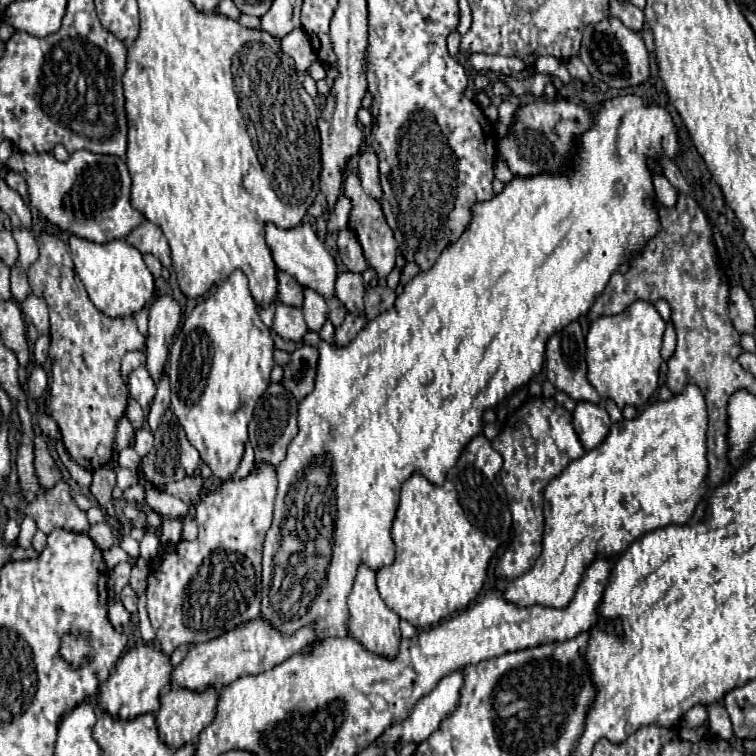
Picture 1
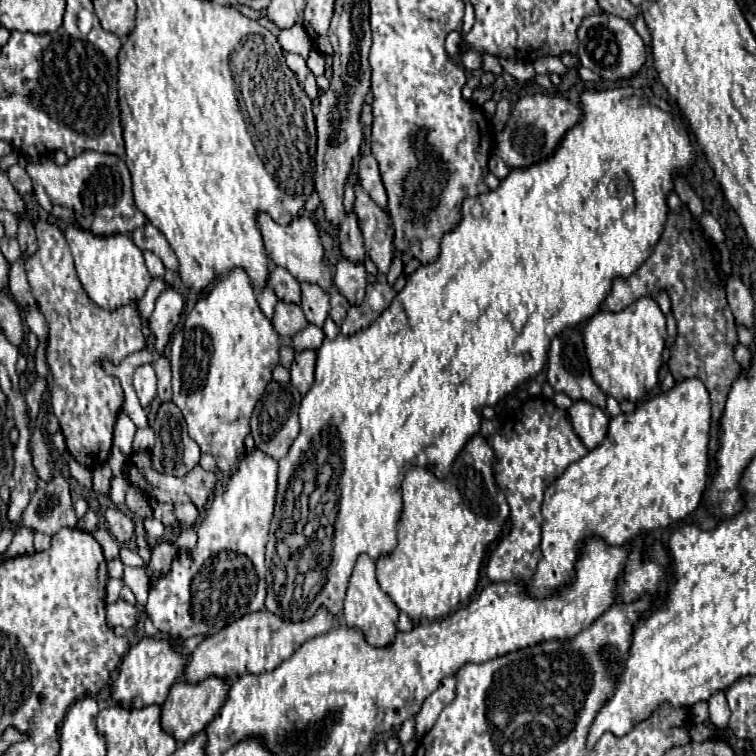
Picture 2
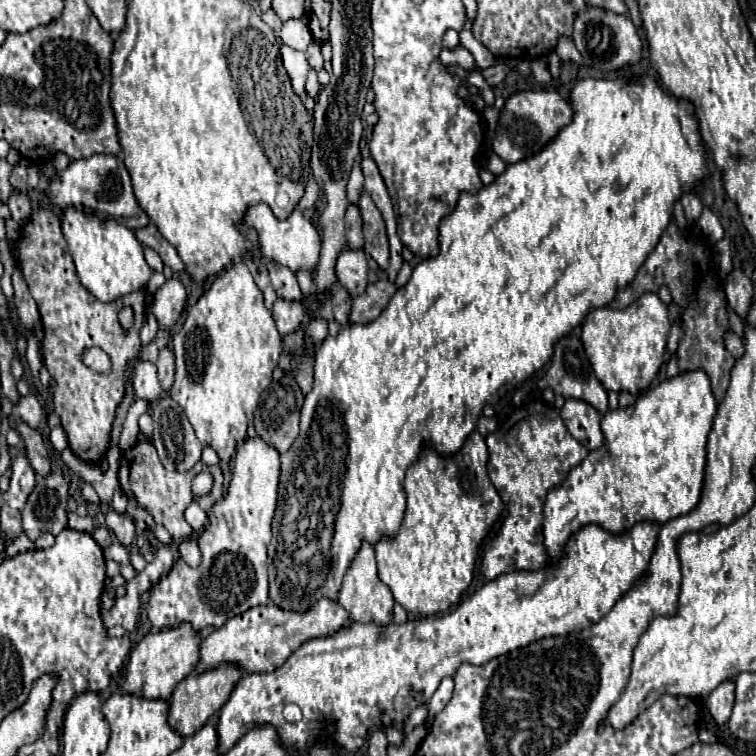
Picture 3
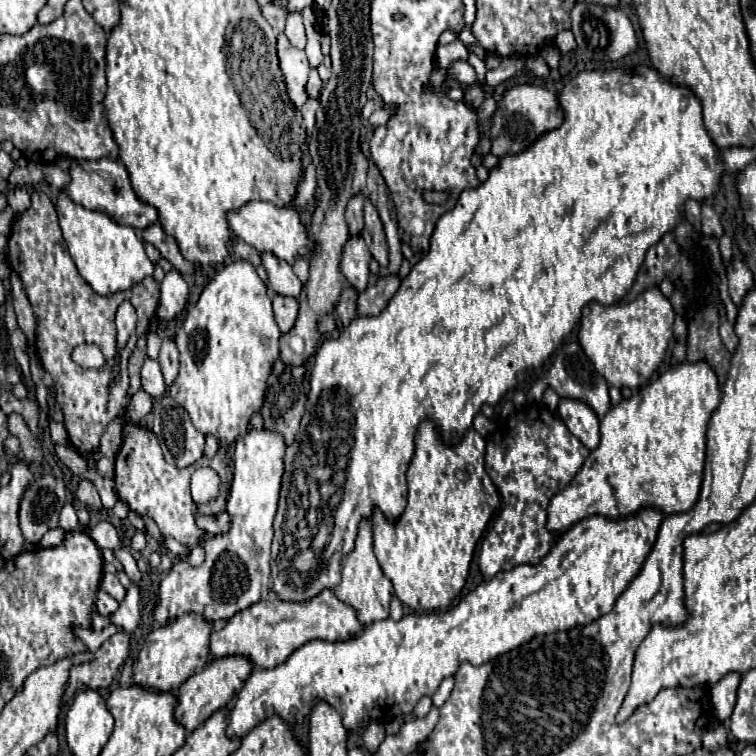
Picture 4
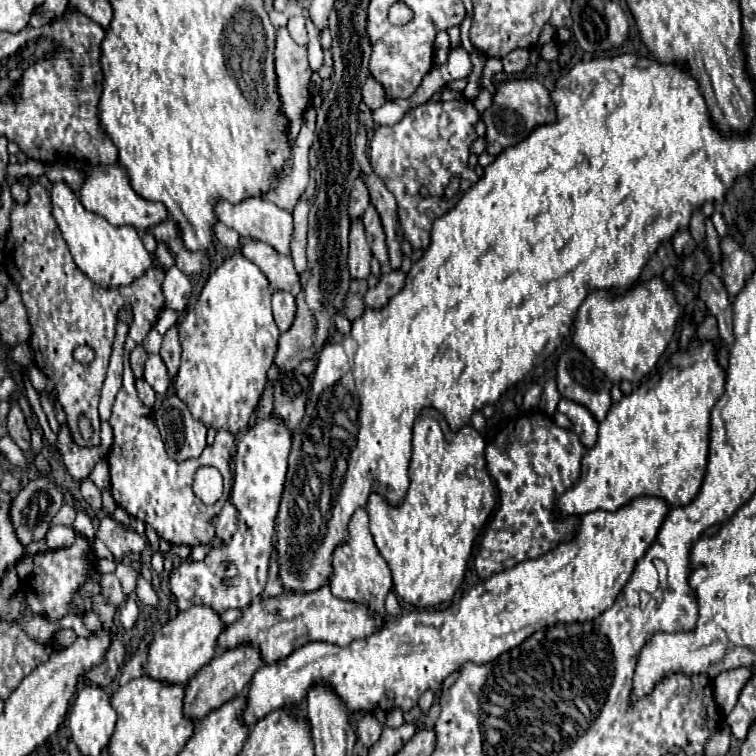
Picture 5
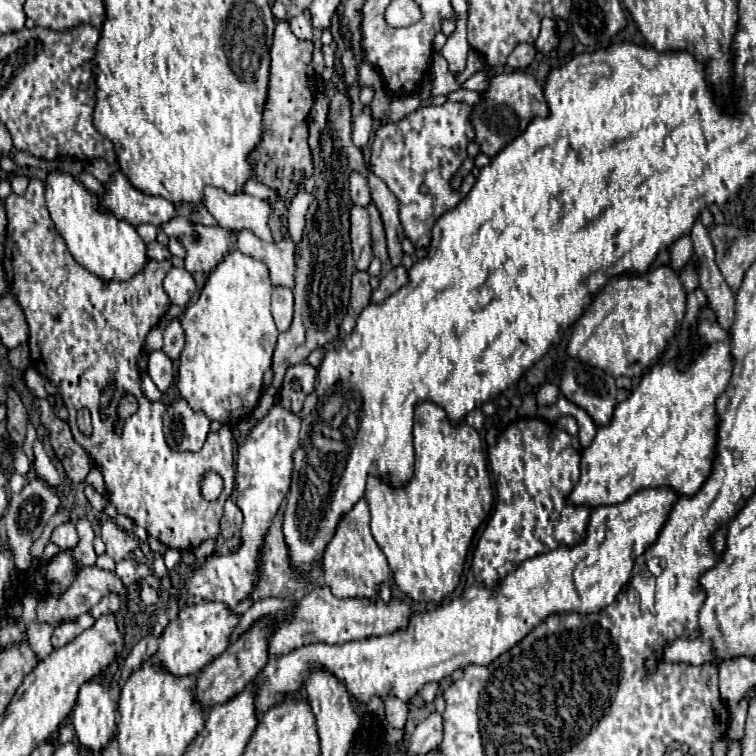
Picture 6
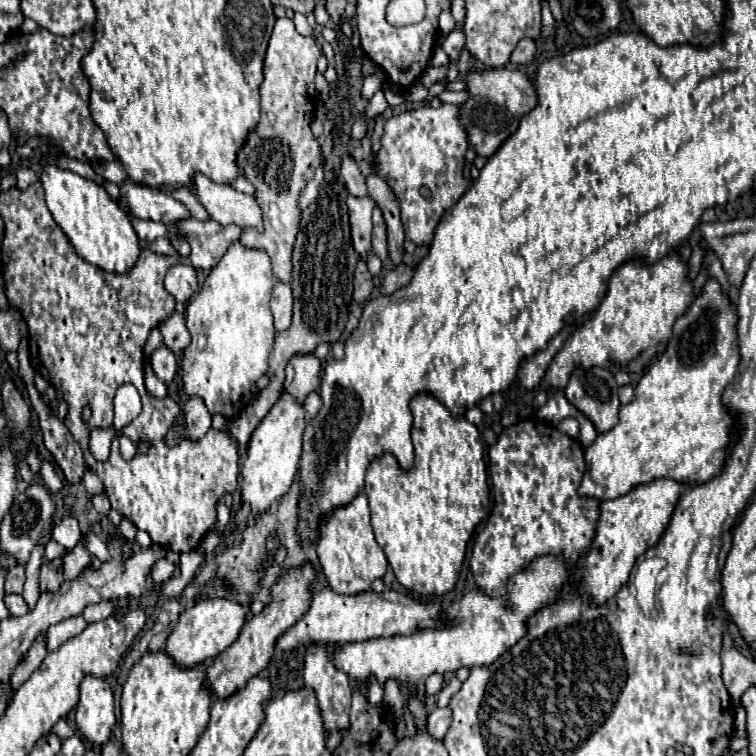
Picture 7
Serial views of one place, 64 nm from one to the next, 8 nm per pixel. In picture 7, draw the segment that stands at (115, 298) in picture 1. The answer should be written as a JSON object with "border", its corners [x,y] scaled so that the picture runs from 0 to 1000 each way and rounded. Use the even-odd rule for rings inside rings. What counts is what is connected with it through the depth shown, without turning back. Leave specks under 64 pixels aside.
{"border":[[[58,220],[53,241],[61,254],[61,272],[79,304],[90,312],[98,333],[116,349],[151,362],[172,360],[185,341],[185,317],[175,302],[169,283],[132,249],[93,225]]]}

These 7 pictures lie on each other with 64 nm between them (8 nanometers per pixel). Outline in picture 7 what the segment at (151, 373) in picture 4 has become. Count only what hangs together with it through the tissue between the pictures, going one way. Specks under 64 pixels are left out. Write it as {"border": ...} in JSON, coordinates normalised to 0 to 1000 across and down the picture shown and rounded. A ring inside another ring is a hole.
{"border":[[[212,458],[212,460],[201,468],[198,481],[201,481],[201,487],[204,487],[206,500],[214,503],[214,505],[228,505],[233,489],[235,489],[233,471],[230,471],[220,458]]]}

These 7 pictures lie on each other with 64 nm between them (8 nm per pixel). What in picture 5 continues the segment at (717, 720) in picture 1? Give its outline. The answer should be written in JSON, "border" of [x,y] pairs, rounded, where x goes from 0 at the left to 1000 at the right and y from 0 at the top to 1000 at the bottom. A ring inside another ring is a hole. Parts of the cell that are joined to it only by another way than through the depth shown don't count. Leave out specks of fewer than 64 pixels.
{"border":[[[974,884],[974,886],[955,889],[952,894],[944,897],[944,923],[958,947],[963,947],[974,934],[979,910],[984,899],[989,899],[989,894],[995,894],[992,884]]]}

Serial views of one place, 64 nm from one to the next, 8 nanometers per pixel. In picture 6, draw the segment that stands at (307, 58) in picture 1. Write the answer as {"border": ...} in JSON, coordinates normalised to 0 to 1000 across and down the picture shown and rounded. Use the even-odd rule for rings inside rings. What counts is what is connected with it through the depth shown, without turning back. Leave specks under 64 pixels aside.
{"border":[[[402,19],[384,24],[381,32],[384,32],[384,37],[394,53],[413,53],[413,32],[407,29],[407,24]]]}

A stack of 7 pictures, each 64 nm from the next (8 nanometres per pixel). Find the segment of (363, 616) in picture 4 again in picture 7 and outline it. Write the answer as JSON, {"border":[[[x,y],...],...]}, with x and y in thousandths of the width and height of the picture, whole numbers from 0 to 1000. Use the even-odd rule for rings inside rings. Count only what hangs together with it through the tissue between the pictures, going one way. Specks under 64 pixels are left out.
{"border":[[[476,651],[466,667],[439,677],[439,683],[429,688],[429,693],[423,693],[423,717],[418,720],[418,728],[431,770],[444,786],[468,788],[489,783],[492,770],[511,759],[513,741],[508,735],[508,728],[495,714],[487,659],[481,651]]]}

